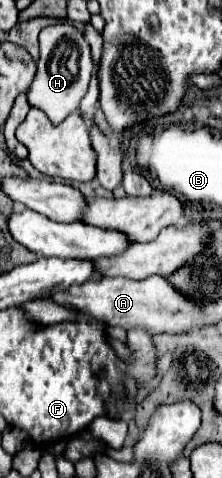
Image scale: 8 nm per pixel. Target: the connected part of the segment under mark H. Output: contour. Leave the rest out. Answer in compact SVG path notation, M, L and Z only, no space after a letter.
M71 23L45 27L39 35L39 43L41 57L37 61L37 75L27 91L27 101L31 103L31 107L45 111L53 125L59 125L67 115L79 111L79 101L87 93L89 77L93 73L91 51L85 37Z

